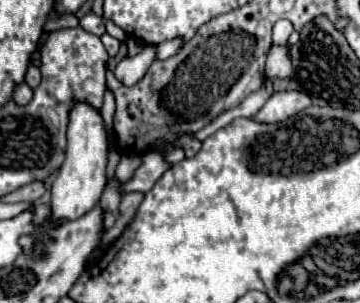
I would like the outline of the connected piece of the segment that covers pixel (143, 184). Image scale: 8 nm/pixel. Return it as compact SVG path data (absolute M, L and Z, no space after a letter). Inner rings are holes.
M148 152L142 156L142 164L134 172L134 176L128 182L120 182L118 190L120 190L120 194L150 192L150 188L162 178L162 174L168 168L172 168L172 164L164 156L160 156L158 152Z

